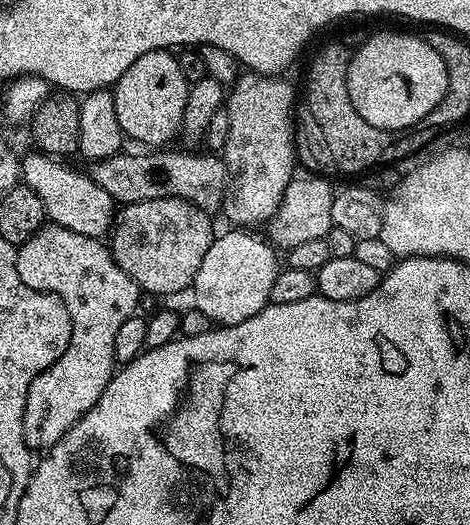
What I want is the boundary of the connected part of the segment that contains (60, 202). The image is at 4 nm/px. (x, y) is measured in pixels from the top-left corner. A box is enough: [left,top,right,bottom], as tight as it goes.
[20,150,116,238]

